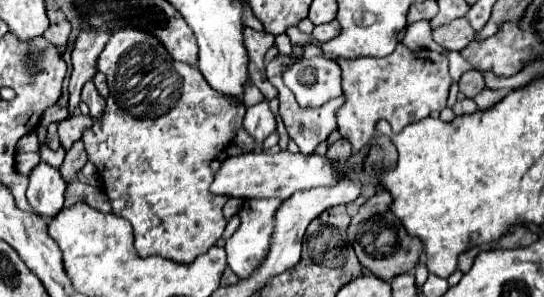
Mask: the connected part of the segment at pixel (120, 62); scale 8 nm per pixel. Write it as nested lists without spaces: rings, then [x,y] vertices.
[[[126,27],[126,29],[120,29],[116,33],[112,33],[110,41],[106,43],[104,51],[100,53],[100,61],[98,61],[98,71],[102,71],[108,79],[108,87],[112,89],[108,101],[106,101],[106,113],[104,117],[100,119],[94,119],[94,127],[88,129],[82,137],[84,141],[84,147],[88,151],[88,159],[96,165],[98,169],[98,175],[102,177],[102,187],[112,203],[112,209],[116,215],[128,219],[134,227],[134,239],[136,239],[136,251],[140,257],[150,257],[150,255],[160,255],[164,259],[170,259],[170,261],[176,261],[176,263],[192,263],[200,253],[206,253],[212,245],[216,245],[216,241],[222,237],[228,221],[224,219],[222,215],[222,205],[228,201],[226,197],[216,197],[208,191],[208,185],[212,183],[212,169],[210,169],[210,163],[212,159],[228,149],[236,129],[242,127],[242,119],[244,119],[244,113],[246,113],[246,107],[242,103],[232,103],[228,101],[224,95],[216,93],[206,81],[204,81],[204,75],[198,71],[198,67],[190,67],[190,65],[184,65],[180,61],[174,61],[168,51],[164,49],[164,45],[146,29],[138,29],[138,27]]]

